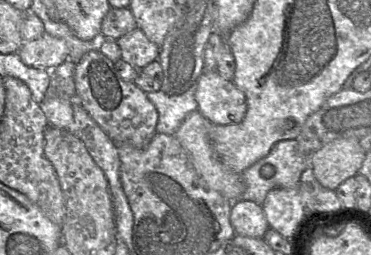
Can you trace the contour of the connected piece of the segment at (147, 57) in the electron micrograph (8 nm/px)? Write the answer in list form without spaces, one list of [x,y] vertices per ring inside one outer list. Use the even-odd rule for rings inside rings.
[[[136,28],[117,39],[121,59],[137,69],[143,69],[158,60],[160,47],[150,41],[140,28]]]

